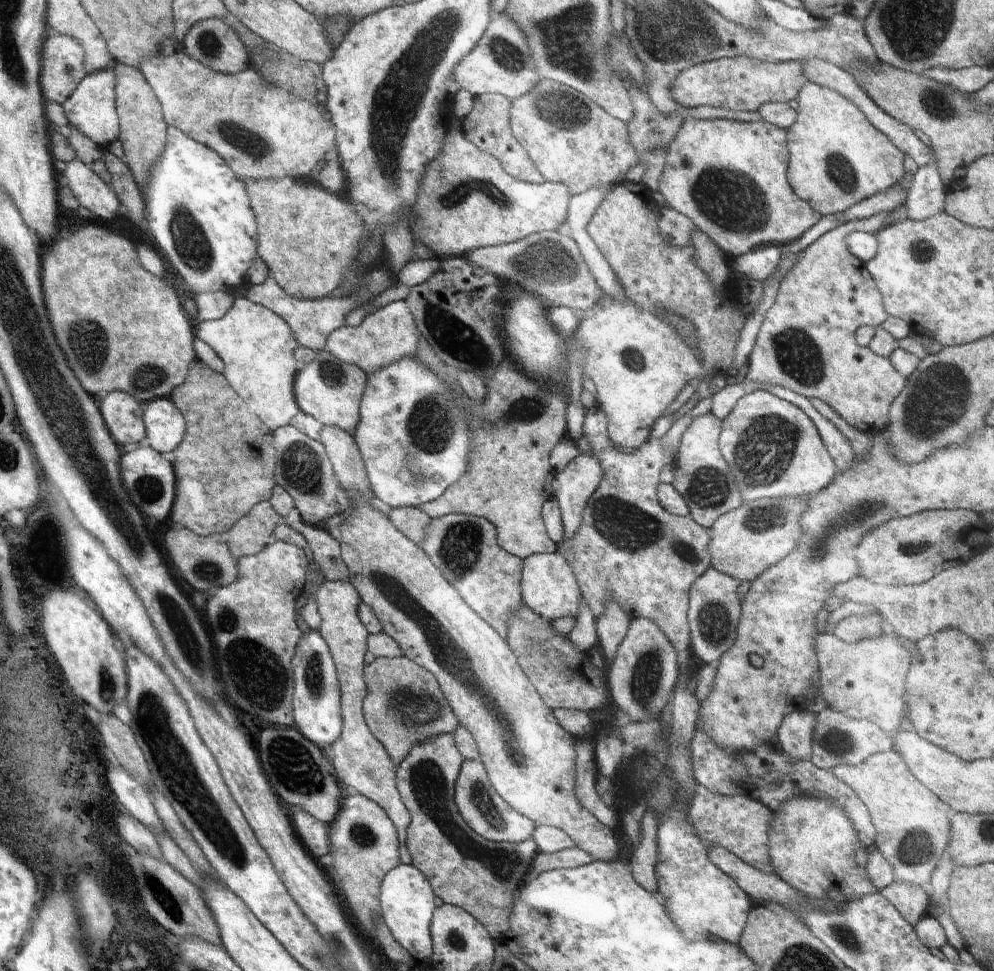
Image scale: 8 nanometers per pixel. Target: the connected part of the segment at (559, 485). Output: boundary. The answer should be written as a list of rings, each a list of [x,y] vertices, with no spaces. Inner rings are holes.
[[[583,454],[571,460],[563,472],[555,472],[552,496],[562,511],[565,540],[578,532],[583,510],[598,488],[602,475],[599,462],[593,456]]]

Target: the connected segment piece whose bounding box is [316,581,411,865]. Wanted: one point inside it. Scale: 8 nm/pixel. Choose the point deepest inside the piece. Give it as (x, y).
(360, 761)

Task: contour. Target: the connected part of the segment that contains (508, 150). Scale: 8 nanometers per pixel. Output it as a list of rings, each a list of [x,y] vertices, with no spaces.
[[[494,93],[475,95],[473,109],[468,115],[460,119],[461,132],[482,152],[497,158],[510,176],[527,183],[542,184],[545,180],[544,176],[540,174],[537,166],[532,162],[530,155],[522,148],[522,145],[512,134],[510,109],[511,100],[505,96],[495,95]]]

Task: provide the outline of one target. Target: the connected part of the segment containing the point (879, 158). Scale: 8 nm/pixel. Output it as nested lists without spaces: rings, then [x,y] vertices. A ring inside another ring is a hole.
[[[808,81],[798,102],[796,122],[787,128],[787,179],[794,194],[822,216],[841,215],[904,176],[905,154],[839,92]]]

